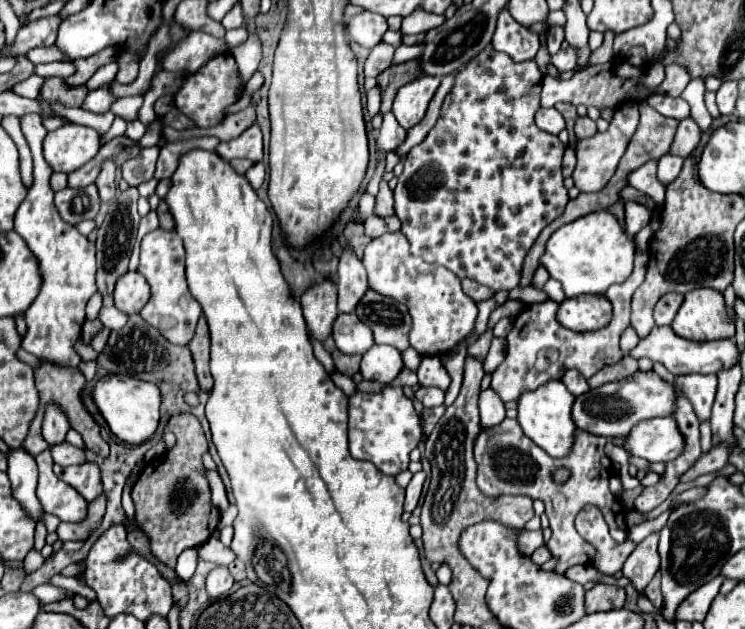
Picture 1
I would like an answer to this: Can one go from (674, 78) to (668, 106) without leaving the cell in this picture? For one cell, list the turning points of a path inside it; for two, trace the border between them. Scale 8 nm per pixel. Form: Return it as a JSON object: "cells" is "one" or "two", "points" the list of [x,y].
{"cells":"two","points":[[645,95],[661,94],[668,95],[669,97],[674,98],[681,96]]}

